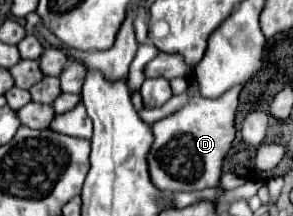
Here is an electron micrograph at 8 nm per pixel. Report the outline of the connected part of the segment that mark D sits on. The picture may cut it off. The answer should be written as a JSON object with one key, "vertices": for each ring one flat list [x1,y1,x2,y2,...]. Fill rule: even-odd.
{"vertices":[[193,77,187,93,189,101,169,117,151,125,153,145,149,149,151,181,161,191,201,191,219,187,221,167,235,139,235,111,243,85,235,85,217,99,197,97,197,79]]}

